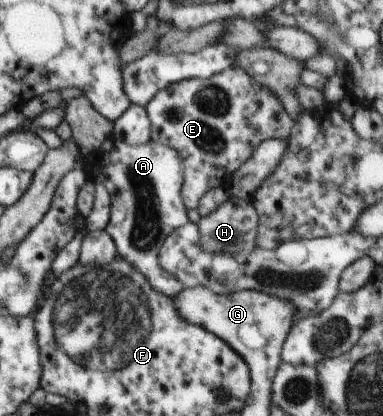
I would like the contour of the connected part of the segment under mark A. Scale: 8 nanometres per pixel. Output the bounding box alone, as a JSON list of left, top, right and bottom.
[97,137,189,299]

